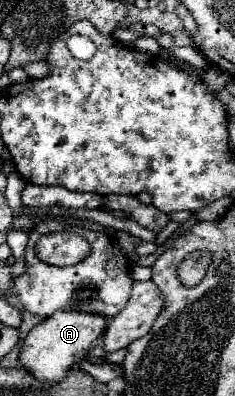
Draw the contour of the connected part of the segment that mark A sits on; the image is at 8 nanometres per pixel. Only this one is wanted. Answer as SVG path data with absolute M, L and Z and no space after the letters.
M60 310L54 316L46 318L42 324L34 326L26 340L22 342L20 352L20 364L34 374L34 378L40 380L62 380L66 372L84 358L84 354L94 346L94 342L100 340L108 326L108 318L102 318L100 314L82 314L76 310Z

